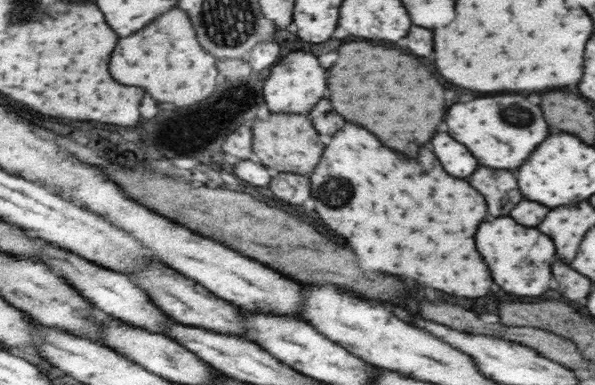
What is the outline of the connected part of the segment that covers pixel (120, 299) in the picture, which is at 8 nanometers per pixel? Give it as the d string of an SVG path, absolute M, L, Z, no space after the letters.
M48 246L48 258L54 264L56 272L60 274L60 270L62 270L62 278L66 278L86 298L90 298L104 316L112 316L112 318L122 320L122 322L126 322L130 326L144 328L144 330L150 330L154 334L162 334L162 336L170 338L168 334L170 334L172 326L178 324L178 322L166 310L162 310L154 302L152 294L146 288L138 286L130 274L122 274L122 272L108 270L104 266L98 266L98 264L94 264L94 262L78 256L78 254L62 250L60 246Z

